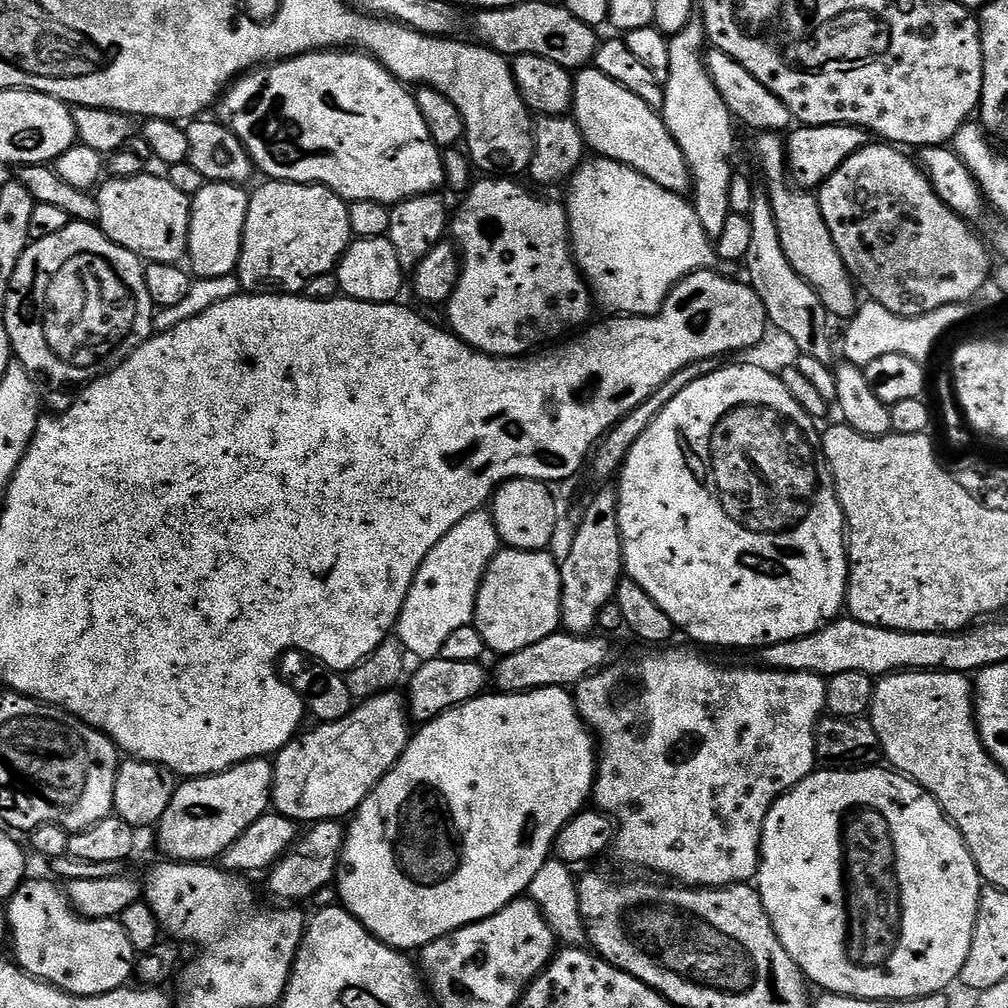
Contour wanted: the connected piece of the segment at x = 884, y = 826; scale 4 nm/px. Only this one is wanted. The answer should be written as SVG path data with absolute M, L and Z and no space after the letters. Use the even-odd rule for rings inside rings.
M860 766L855 770L816 770L813 771L811 776L807 776L805 780L794 785L783 796L779 796L772 804L770 811L768 811L768 817L764 820L764 829L762 830L762 838L760 839L760 866L754 877L754 884L760 893L766 914L770 918L770 922L774 926L774 930L786 950L786 954L790 954L790 958L794 958L794 962L800 967L801 972L804 973L805 977L813 985L816 983L820 987L820 990L824 992L837 992L843 996L853 996L854 998L870 998L871 1000L877 1000L878 998L898 998L899 1000L909 1000L910 998L929 996L935 992L944 992L949 985L957 983L962 966L966 962L966 954L970 954L970 942L972 941L974 922L978 914L978 898L980 897L982 881L978 866L974 862L974 858L970 854L970 850L966 846L962 834L956 828L956 825L945 816L944 809L941 808L939 802L926 789L909 780L907 776L895 770L889 770L887 767L884 767L885 769L880 767Z

